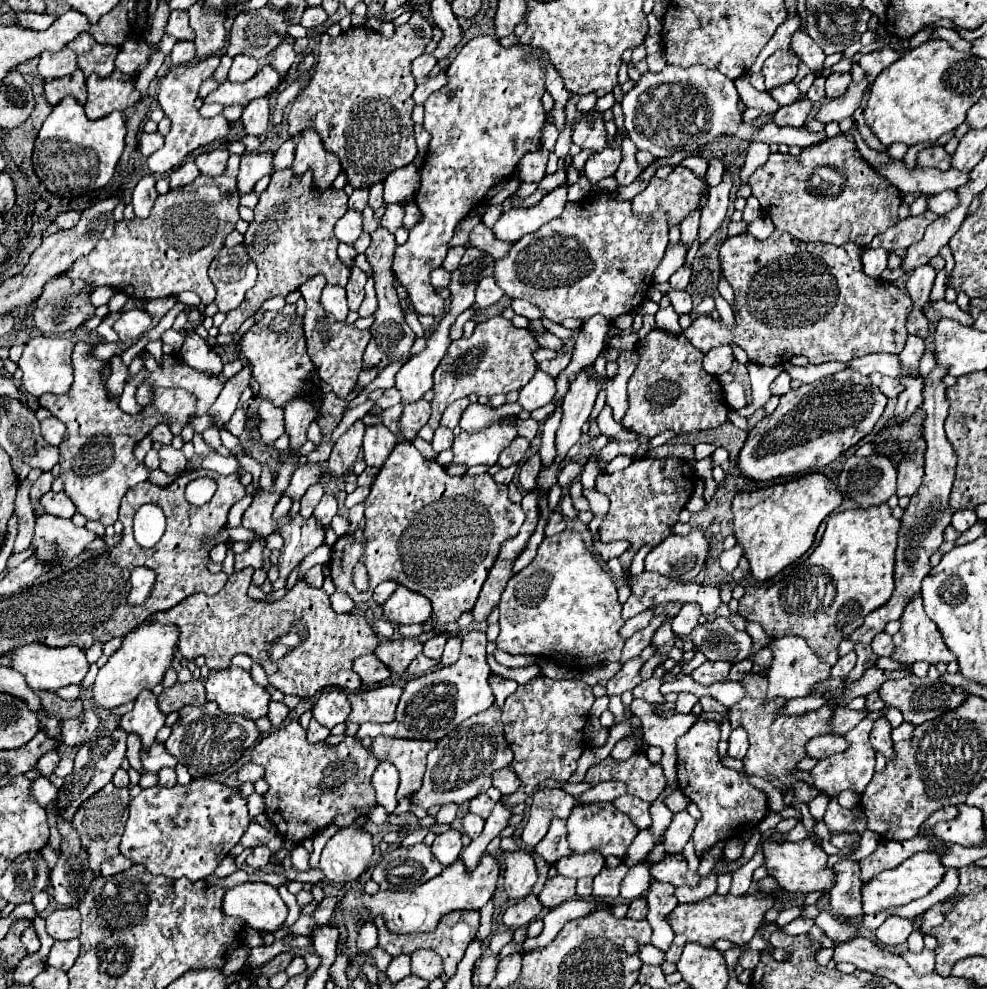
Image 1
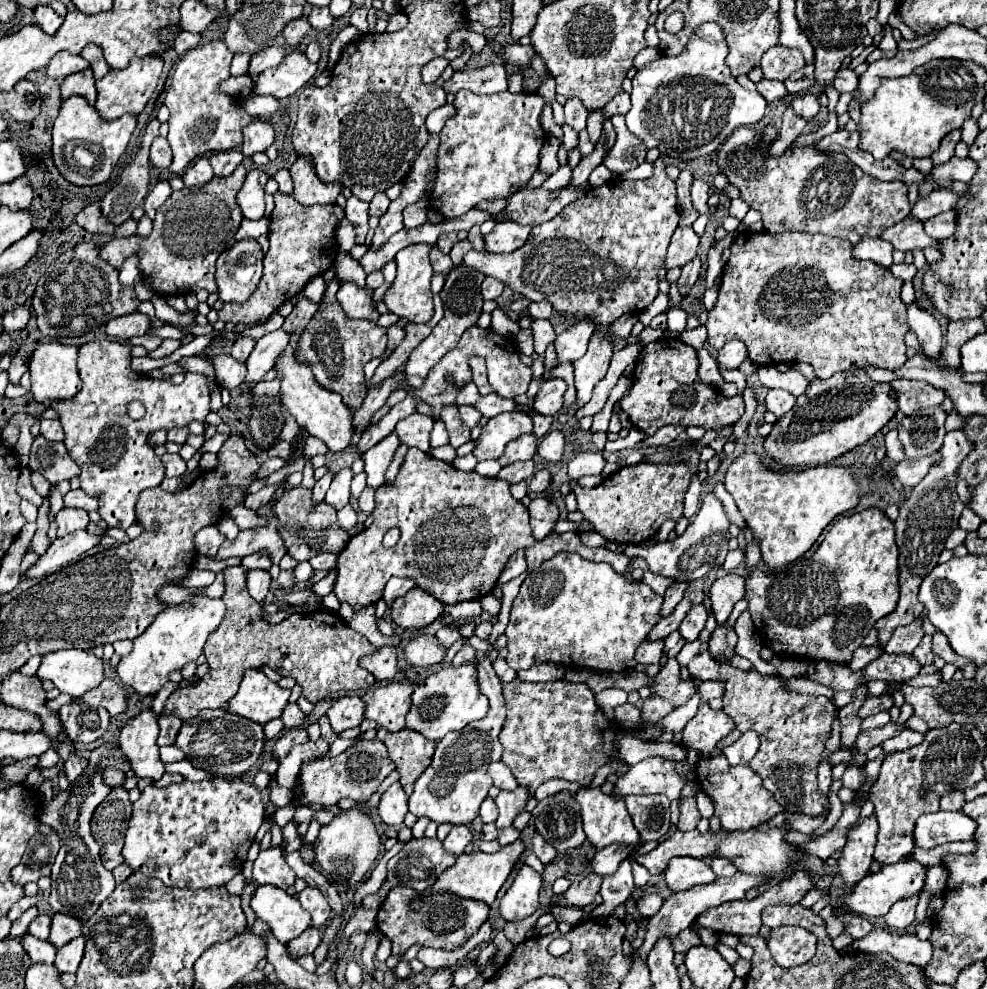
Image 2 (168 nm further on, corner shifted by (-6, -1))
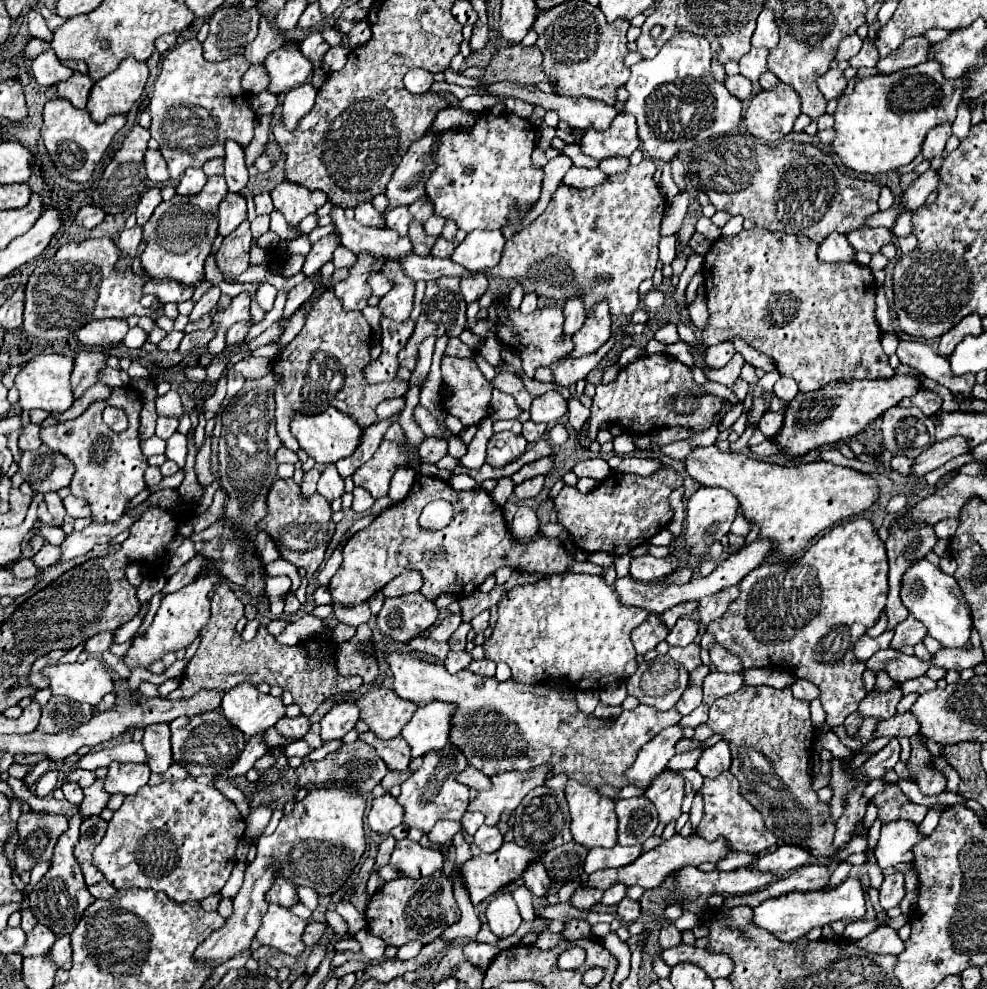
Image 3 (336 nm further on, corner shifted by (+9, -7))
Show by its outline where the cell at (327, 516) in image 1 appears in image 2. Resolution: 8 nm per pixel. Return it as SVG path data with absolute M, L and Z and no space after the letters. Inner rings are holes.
M342 468L336 476L334 476L334 480L332 480L332 484L330 484L330 488L328 488L328 492L326 492L326 500L330 502L330 506L334 506L336 510L340 510L340 508L344 508L348 502L350 502L350 480L352 480L352 470L350 468Z

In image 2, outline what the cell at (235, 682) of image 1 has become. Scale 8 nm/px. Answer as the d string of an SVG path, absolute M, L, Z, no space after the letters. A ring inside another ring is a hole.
M248 670L240 682L238 694L228 704L228 710L252 722L266 724L280 718L290 698L290 690L280 688L262 670Z

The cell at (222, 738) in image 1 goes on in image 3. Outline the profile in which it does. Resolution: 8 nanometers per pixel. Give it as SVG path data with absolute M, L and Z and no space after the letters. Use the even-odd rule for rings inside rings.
M217 710L205 712L205 716L193 716L193 720L173 720L171 726L171 746L173 746L173 760L187 768L191 776L225 776L229 768L237 762L239 754L245 748L245 736L239 728L229 724L229 720Z

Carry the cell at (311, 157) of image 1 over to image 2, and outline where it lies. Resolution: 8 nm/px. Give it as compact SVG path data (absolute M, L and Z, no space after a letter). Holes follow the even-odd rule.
M298 158L290 168L290 176L294 180L294 198L304 204L336 204L342 186L338 184L324 184L316 178L312 164L306 158Z

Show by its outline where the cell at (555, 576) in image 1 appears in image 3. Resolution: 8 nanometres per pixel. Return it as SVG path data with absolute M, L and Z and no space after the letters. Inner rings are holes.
M551 574L533 584L515 586L499 602L499 620L489 640L485 640L485 656L493 662L505 662L511 668L513 680L535 684L547 678L569 678L581 690L603 690L607 684L627 680L637 670L637 656L631 644L633 628L641 626L651 614L645 608L621 604L613 586L607 586L603 576L593 574Z

